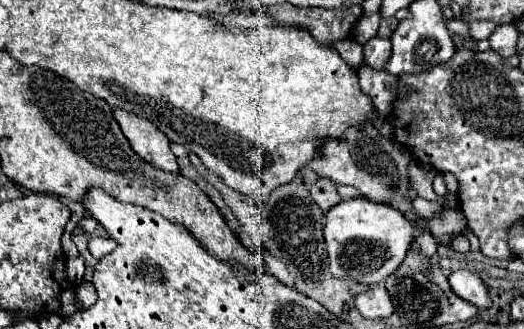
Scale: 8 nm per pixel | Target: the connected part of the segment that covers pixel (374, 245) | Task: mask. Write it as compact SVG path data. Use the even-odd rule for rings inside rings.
M363 197L341 201L325 215L325 243L331 253L331 273L357 283L381 283L399 267L419 227L419 221L411 221L383 203L373 203Z

